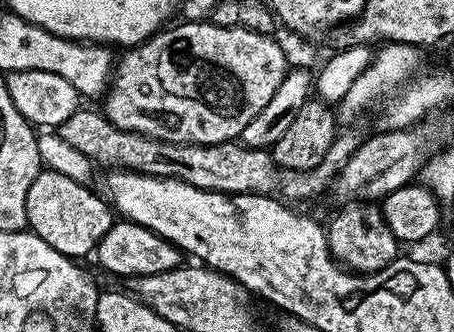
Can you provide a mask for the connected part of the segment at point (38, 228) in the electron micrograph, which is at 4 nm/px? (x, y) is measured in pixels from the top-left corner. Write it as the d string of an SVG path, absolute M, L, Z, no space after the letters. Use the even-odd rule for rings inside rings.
M44 168L37 179L33 179L33 187L29 187L29 195L25 199L30 232L45 239L45 243L49 243L53 251L61 251L61 255L72 259L90 258L113 220L112 206L93 190L69 179L69 175Z

